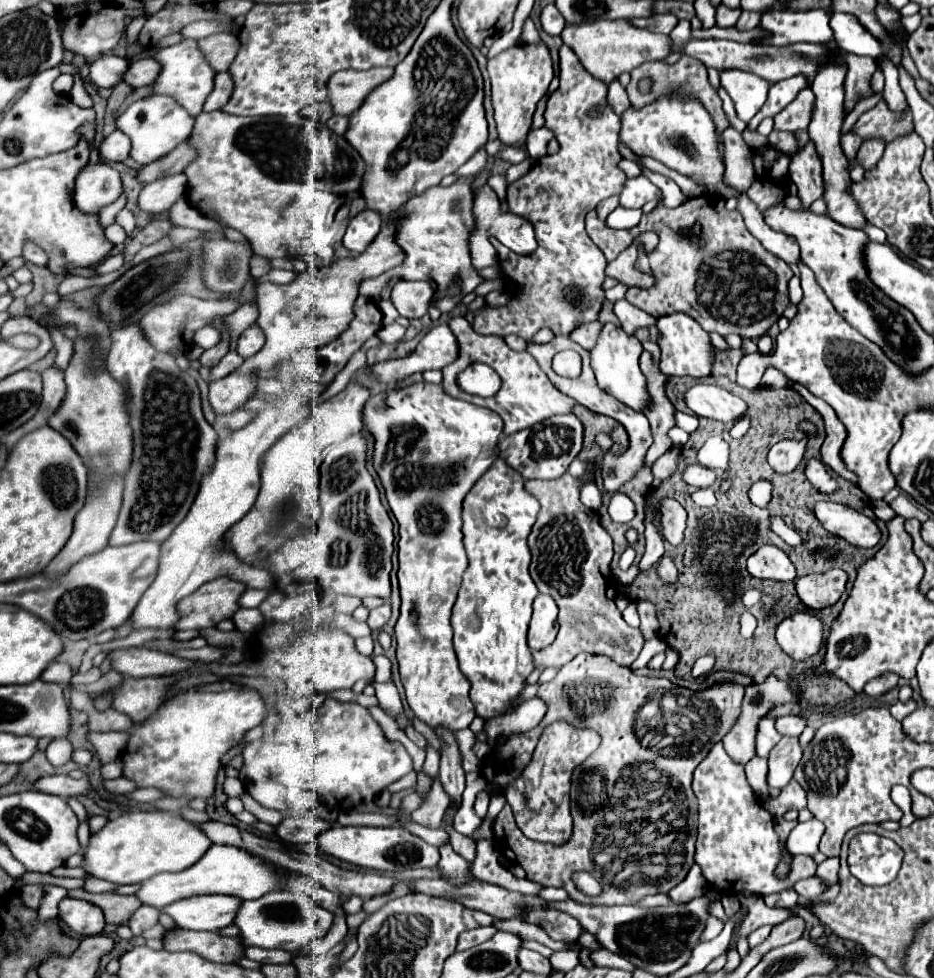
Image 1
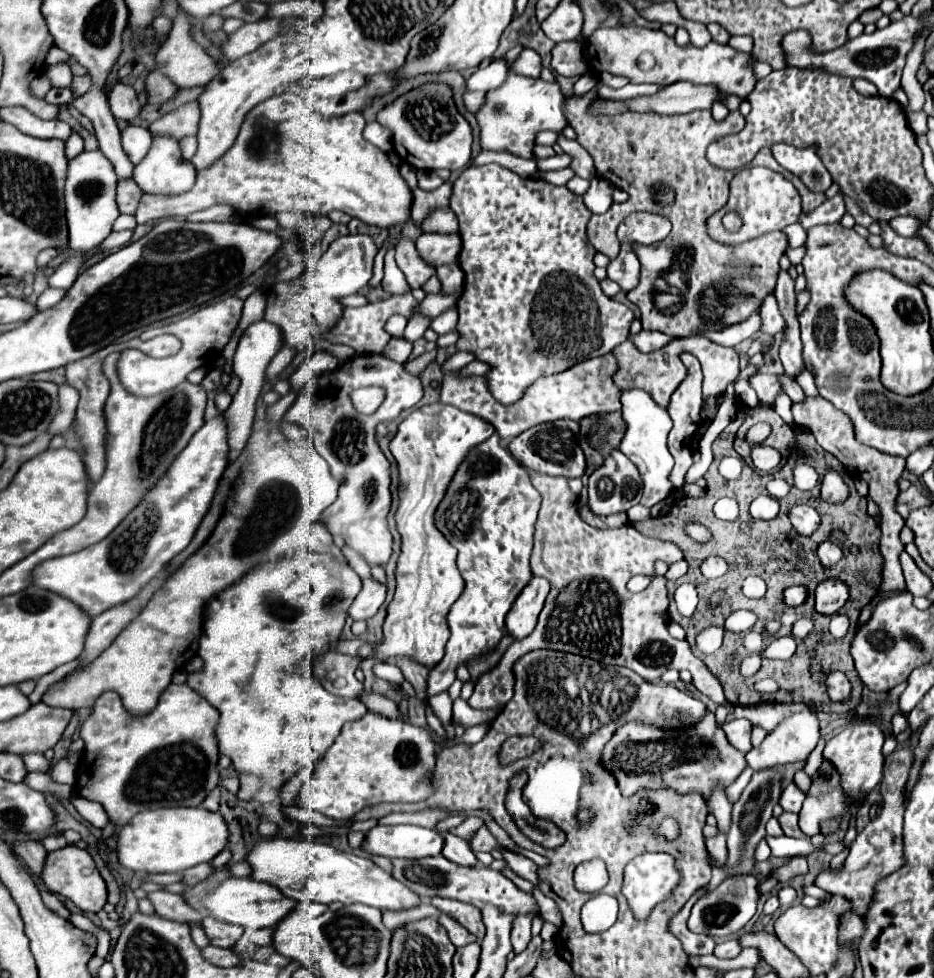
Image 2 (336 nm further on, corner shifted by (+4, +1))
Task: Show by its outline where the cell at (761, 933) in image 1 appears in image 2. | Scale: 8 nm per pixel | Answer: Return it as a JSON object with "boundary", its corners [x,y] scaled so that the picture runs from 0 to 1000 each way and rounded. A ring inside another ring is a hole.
{"boundary":[[[785,959],[785,961],[778,961],[774,965],[768,965],[766,971],[763,971],[763,978],[768,978],[768,980],[787,980],[791,973],[793,973],[793,967],[791,967],[789,959]]]}

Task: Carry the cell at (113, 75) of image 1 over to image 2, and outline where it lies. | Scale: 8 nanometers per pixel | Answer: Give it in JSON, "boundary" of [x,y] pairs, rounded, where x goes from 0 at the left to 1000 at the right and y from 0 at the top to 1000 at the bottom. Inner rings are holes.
{"boundary":[[[132,84],[123,86],[123,90],[119,92],[115,100],[117,100],[117,108],[123,121],[142,125],[151,115],[151,104],[147,102],[147,96],[138,86],[132,86]]]}

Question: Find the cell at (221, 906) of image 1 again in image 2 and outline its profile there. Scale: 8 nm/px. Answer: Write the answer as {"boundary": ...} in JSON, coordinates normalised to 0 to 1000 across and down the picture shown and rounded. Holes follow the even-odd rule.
{"boundary":[[[249,896],[243,898],[230,912],[222,914],[215,924],[224,930],[226,937],[262,949],[292,949],[318,926],[316,920],[307,918],[303,912],[297,910],[297,906],[288,902],[273,902],[271,898],[249,898]]]}

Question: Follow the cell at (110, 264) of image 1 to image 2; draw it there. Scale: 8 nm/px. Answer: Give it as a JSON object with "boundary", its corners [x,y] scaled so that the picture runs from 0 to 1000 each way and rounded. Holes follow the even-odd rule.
{"boundary":[[[50,294],[50,297],[40,305],[37,313],[40,313],[40,317],[42,317],[42,319],[44,319],[44,317],[50,317],[50,315],[59,313],[67,303],[70,303],[70,299],[67,299],[67,297],[52,297],[52,294]]]}

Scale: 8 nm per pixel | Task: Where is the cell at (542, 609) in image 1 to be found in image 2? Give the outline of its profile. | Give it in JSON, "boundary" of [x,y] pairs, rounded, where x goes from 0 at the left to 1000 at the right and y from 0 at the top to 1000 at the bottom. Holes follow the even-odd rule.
{"boundary":[[[569,589],[569,593],[564,595],[564,599],[558,603],[558,607],[554,609],[551,618],[547,620],[541,638],[543,638],[543,646],[558,654],[564,648],[571,646],[573,638],[575,638],[575,630],[581,622],[581,616],[588,607],[588,595],[584,591],[577,589]]]}

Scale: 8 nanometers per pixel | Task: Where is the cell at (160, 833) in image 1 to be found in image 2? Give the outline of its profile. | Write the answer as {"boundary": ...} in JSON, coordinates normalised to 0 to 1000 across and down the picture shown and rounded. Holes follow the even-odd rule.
{"boundary":[[[216,825],[160,826],[147,832],[125,857],[127,881],[138,890],[155,890],[160,894],[170,892],[196,892],[204,885],[226,881],[245,859],[243,840],[234,830],[224,830]]]}

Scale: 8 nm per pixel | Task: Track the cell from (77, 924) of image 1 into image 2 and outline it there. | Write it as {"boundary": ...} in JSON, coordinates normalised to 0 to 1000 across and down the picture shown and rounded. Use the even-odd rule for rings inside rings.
{"boundary":[[[78,863],[70,865],[65,869],[50,871],[48,885],[44,890],[44,900],[48,902],[52,912],[74,918],[89,933],[106,933],[112,926],[112,922],[115,922],[115,908],[112,908],[112,902],[110,902],[108,894],[106,894],[106,890],[102,888],[100,877],[95,875],[93,869],[82,867]]]}

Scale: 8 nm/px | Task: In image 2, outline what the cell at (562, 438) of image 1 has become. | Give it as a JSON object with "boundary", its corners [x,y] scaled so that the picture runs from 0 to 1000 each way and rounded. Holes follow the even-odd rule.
{"boundary":[[[594,429],[571,436],[545,452],[545,462],[562,479],[579,485],[620,489],[626,483],[626,466],[620,456],[620,431],[616,429]]]}

